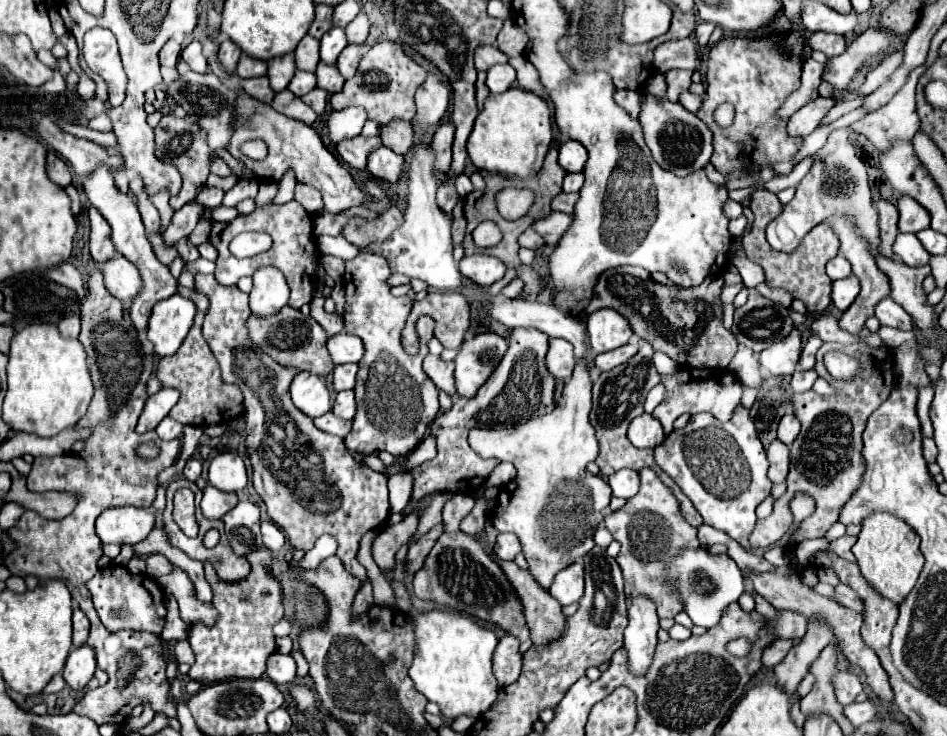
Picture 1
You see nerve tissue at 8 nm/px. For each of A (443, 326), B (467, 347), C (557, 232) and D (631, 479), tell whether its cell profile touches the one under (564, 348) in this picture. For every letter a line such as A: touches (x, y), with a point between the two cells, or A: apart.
A: apart
B: apart
C: apart
D: apart

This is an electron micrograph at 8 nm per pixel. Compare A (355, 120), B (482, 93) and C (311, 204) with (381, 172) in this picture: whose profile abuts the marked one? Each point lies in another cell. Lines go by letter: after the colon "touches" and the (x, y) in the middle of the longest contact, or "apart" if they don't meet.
A: apart
B: apart
C: apart

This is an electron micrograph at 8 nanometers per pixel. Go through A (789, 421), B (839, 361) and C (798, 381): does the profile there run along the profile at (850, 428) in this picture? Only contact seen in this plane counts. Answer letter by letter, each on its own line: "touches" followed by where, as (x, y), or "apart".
A: touches (800, 426)
B: touches (848, 354)
C: touches (801, 392)

